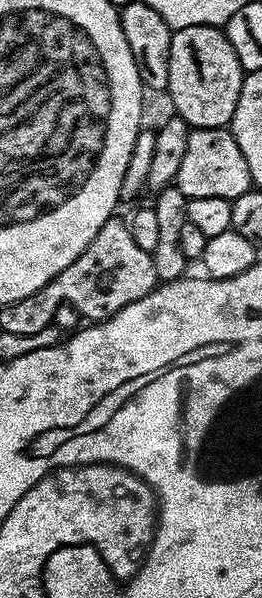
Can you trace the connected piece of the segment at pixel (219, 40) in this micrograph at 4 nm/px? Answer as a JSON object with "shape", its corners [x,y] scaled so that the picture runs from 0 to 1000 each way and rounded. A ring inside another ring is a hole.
{"shape":[[[725,43],[656,55],[645,74],[645,140],[634,156],[653,157],[653,171],[668,176],[664,189],[706,199],[718,211],[748,217],[878,212],[905,167],[920,161],[931,122],[905,100],[905,87],[889,87],[889,74],[874,74],[863,55],[840,45]]]}

